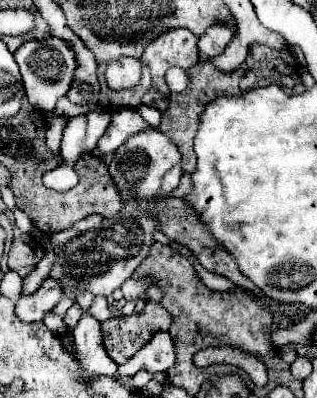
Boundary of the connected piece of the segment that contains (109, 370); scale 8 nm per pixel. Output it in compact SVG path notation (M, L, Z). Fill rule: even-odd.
M81 294L77 298L77 304L85 310L83 318L79 320L77 328L73 330L75 336L75 360L79 362L79 380L89 382L97 376L107 376L117 382L121 382L121 376L117 374L117 364L109 358L103 346L103 336L101 336L101 324L87 312L91 306L93 296L91 294Z

